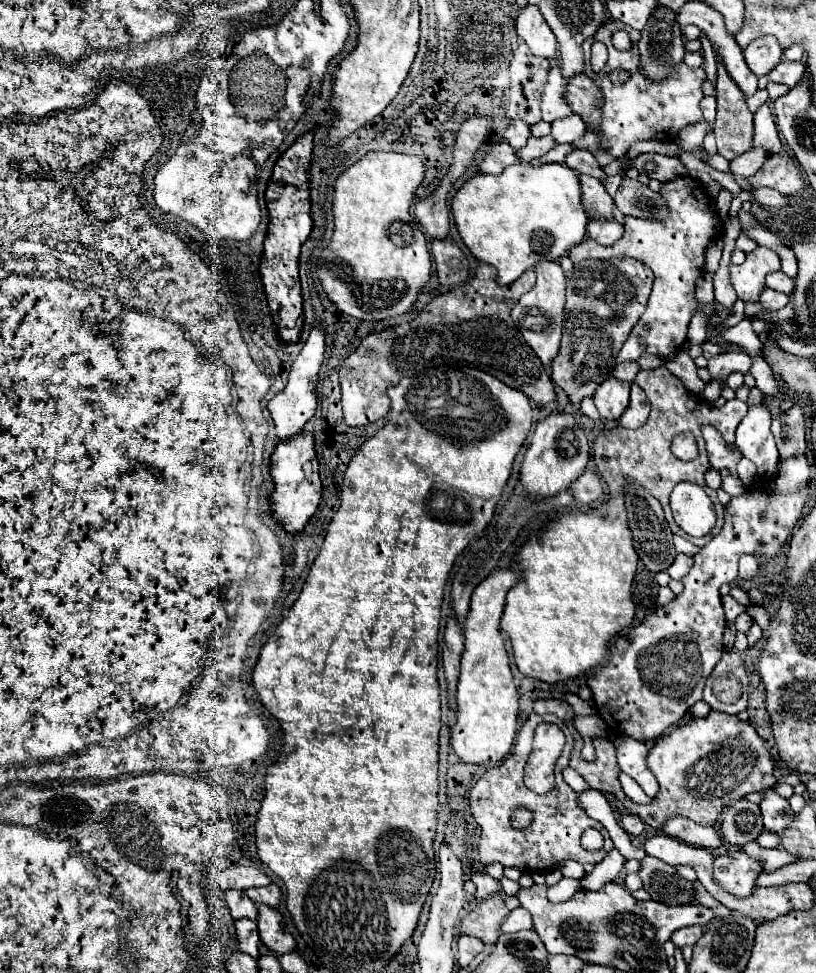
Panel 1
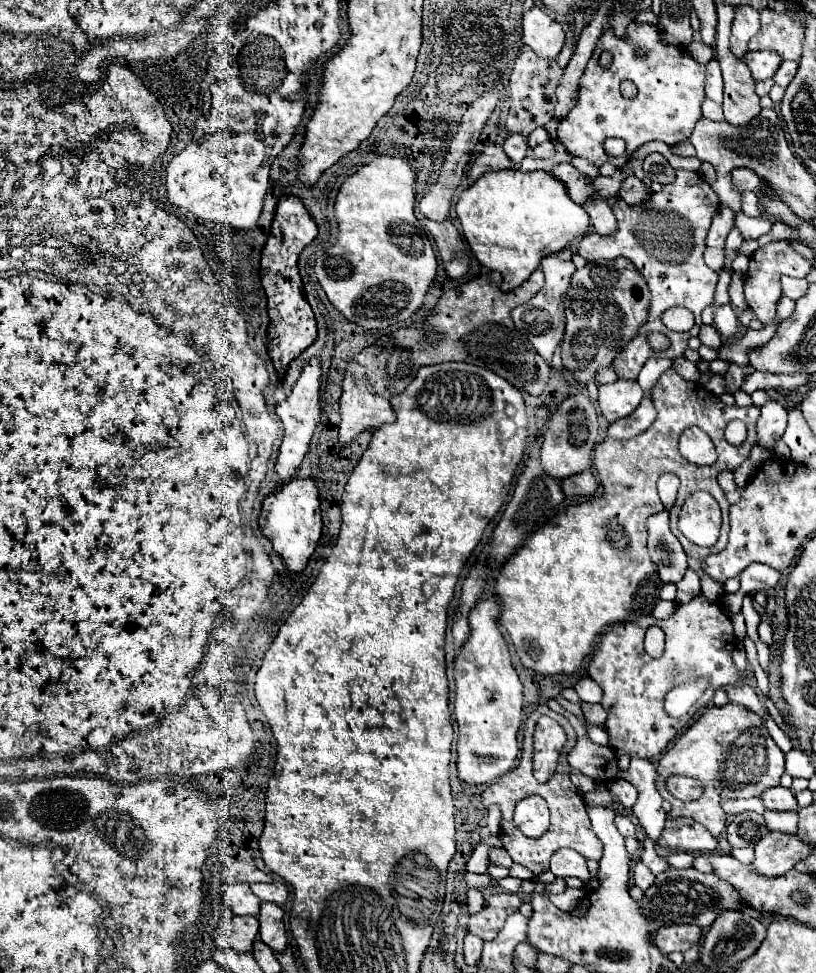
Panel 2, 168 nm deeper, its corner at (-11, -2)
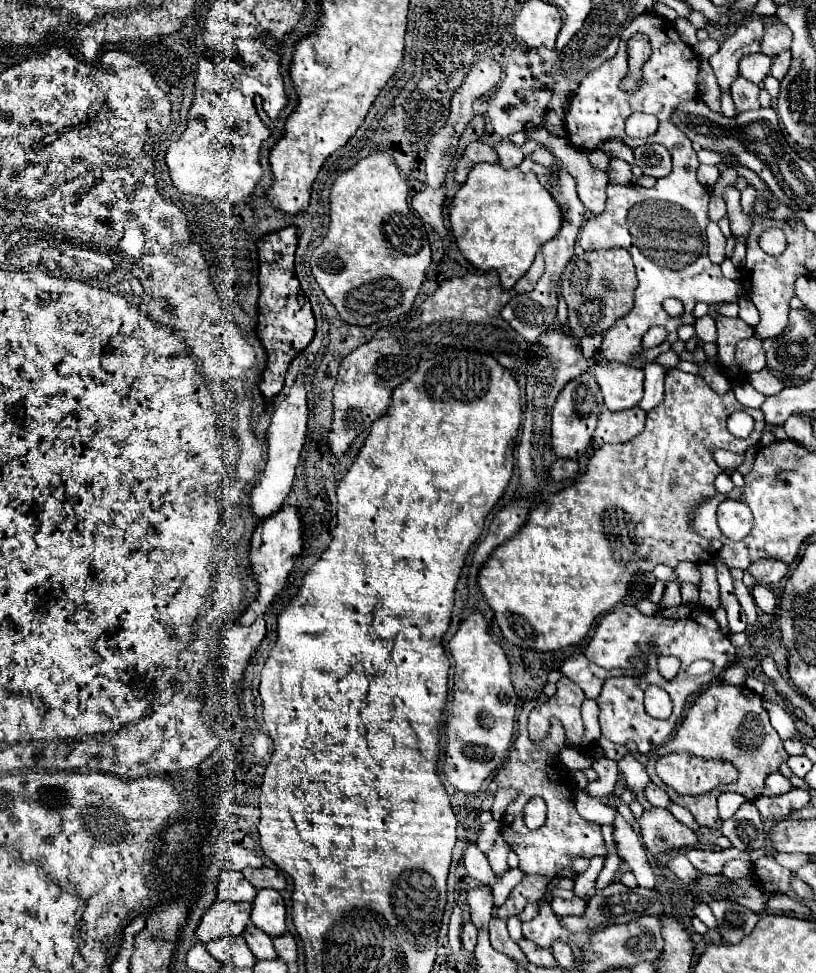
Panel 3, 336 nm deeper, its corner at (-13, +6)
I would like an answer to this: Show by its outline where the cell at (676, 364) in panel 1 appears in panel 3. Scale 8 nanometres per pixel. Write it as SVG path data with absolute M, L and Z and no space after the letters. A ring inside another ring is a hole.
M668 350L668 352L660 354L660 356L656 358L656 362L658 362L660 366L664 366L664 368L674 368L674 366L680 362L680 358L678 358L678 354L676 354L674 350Z

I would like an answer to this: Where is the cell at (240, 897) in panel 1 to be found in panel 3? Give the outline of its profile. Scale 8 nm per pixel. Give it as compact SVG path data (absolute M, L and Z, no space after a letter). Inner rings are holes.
M226 870L220 874L218 884L218 900L222 902L254 902L256 888L250 886L250 882L244 878L242 872Z

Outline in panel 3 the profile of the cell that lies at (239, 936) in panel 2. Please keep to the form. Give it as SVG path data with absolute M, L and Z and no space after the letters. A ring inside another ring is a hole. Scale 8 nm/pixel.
M214 902L204 914L196 936L200 942L210 942L222 936L240 936L250 922L252 904L248 902Z

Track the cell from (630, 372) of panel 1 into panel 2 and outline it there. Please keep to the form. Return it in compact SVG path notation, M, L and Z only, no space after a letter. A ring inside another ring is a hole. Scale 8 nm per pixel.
M599 367L596 372L596 380L601 384L613 383L618 380L612 367Z

